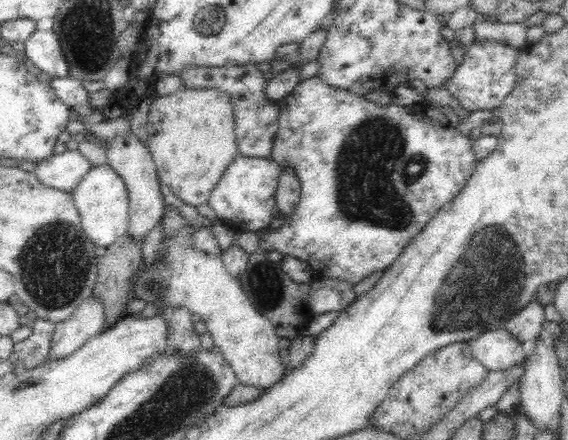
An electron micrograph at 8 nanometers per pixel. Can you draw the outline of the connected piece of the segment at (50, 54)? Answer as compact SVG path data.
M35 30L32 35L24 42L26 57L31 60L31 63L38 67L45 78L64 78L69 77L69 66L65 60L61 45L54 30L41 31Z

